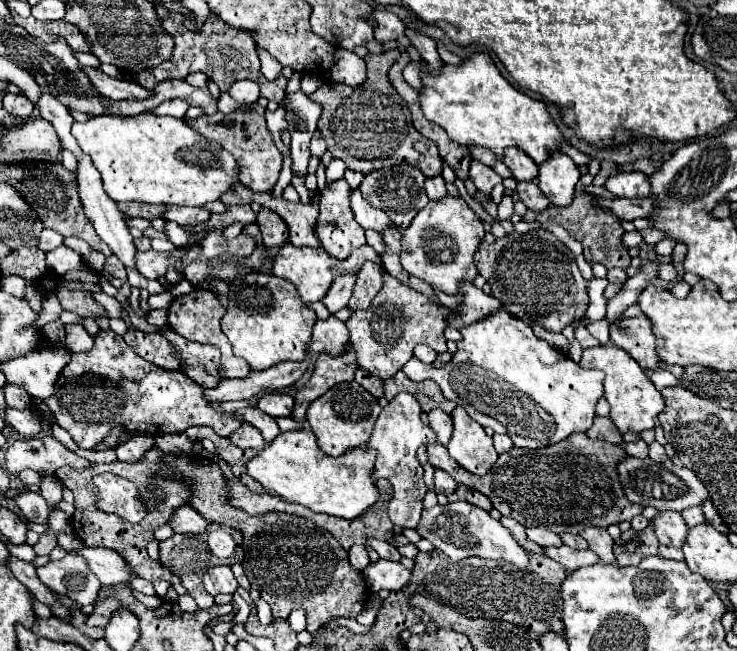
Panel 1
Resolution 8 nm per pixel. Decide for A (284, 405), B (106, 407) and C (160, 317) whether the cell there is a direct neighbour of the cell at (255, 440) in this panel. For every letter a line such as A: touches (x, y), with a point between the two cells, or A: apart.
A: apart
B: touches (235, 430)
C: apart

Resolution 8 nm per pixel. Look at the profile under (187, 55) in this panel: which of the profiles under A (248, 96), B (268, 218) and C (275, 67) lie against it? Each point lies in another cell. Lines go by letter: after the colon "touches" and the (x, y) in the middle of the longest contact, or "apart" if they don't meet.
A: touches (247, 79)
B: apart
C: touches (261, 70)

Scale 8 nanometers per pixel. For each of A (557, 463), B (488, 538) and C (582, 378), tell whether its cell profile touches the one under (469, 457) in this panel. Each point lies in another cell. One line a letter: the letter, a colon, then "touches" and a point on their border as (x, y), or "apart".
A: touches (466, 469)
B: apart
C: touches (471, 416)

